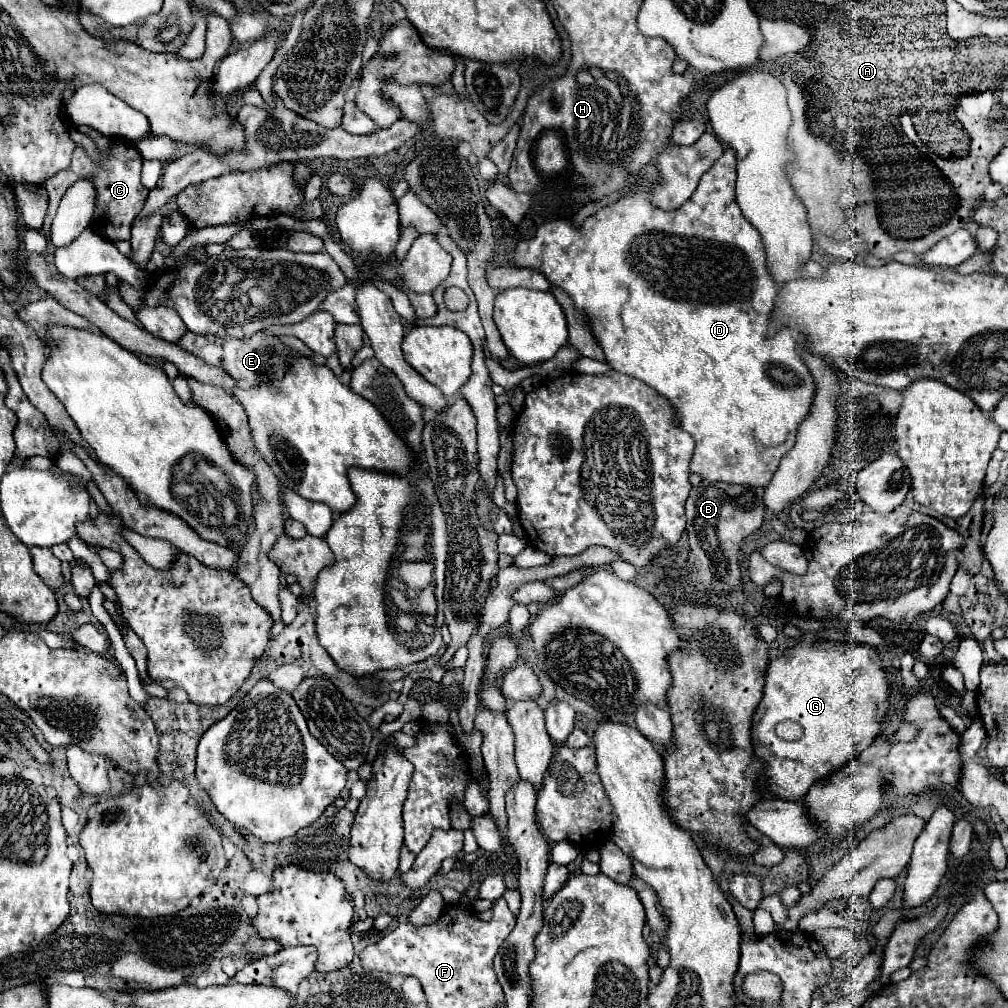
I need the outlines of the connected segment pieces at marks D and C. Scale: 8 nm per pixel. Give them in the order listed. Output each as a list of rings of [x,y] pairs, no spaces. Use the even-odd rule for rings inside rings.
[[[727,148],[723,156],[713,164],[709,172],[705,172],[699,180],[697,190],[693,196],[677,210],[661,210],[655,208],[651,202],[651,182],[641,180],[637,190],[629,196],[621,198],[619,202],[599,210],[597,214],[583,220],[583,224],[577,228],[569,218],[547,218],[543,220],[531,242],[519,246],[515,250],[515,266],[517,268],[531,268],[539,270],[547,276],[547,280],[565,290],[569,298],[573,300],[575,308],[585,316],[585,322],[595,336],[597,344],[603,348],[607,362],[613,370],[633,376],[637,380],[643,380],[647,386],[655,388],[661,396],[665,396],[679,412],[681,412],[681,428],[685,428],[693,440],[695,450],[691,456],[691,472],[699,474],[703,480],[719,480],[719,482],[733,482],[733,484],[749,484],[749,486],[767,486],[771,482],[771,476],[775,474],[775,468],[781,462],[781,456],[787,454],[787,450],[795,444],[795,432],[803,418],[809,412],[813,394],[815,394],[815,382],[813,376],[807,372],[807,366],[801,362],[801,358],[795,352],[795,336],[789,326],[781,326],[773,336],[767,336],[767,330],[771,328],[771,318],[775,314],[775,302],[777,302],[777,288],[773,280],[767,274],[765,266],[765,252],[761,246],[759,232],[743,218],[737,202],[735,202],[735,162],[737,154],[733,148]]]
[[[109,138],[109,156],[103,156],[101,150],[99,152],[99,162],[93,162],[83,146],[77,146],[73,152],[73,162],[67,170],[57,172],[55,176],[47,178],[41,186],[47,190],[49,196],[49,210],[43,222],[43,234],[49,232],[51,220],[55,218],[59,200],[63,196],[63,190],[67,190],[69,186],[73,186],[77,180],[87,178],[95,184],[95,214],[91,220],[91,228],[95,232],[99,232],[101,236],[105,236],[107,240],[129,240],[129,230],[131,230],[131,222],[135,220],[135,216],[143,210],[143,204],[147,200],[149,190],[143,188],[139,176],[141,176],[141,162],[143,158],[139,156],[139,150],[123,138]]]

